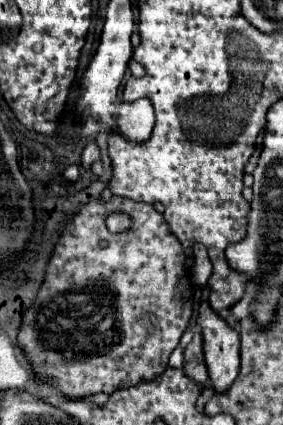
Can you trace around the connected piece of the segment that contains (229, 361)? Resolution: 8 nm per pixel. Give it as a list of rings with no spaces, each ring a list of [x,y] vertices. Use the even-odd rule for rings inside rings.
[[[203,302],[199,306],[197,324],[201,326],[203,334],[203,352],[205,352],[205,364],[209,370],[209,378],[213,382],[213,388],[217,392],[225,392],[239,374],[239,334],[209,306],[209,302]]]

